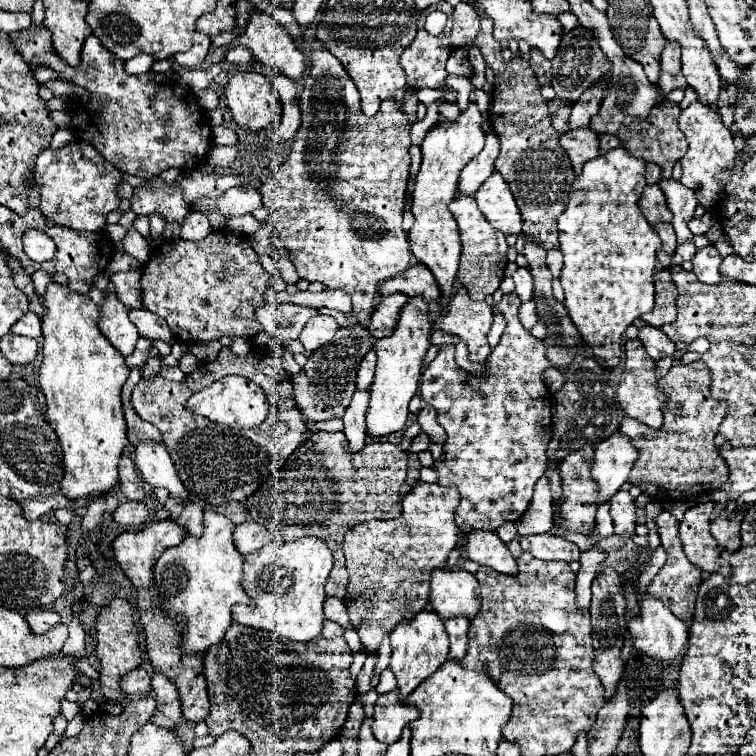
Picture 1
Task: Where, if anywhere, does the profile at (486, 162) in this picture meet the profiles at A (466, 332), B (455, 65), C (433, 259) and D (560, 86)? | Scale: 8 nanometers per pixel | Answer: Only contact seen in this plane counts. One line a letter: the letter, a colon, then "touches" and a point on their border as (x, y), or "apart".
A: apart
B: apart
C: touches (468, 162)
D: apart

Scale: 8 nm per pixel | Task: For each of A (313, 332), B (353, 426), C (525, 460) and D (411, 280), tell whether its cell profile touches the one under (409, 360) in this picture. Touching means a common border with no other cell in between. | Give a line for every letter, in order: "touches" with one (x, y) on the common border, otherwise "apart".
A: apart
B: touches (366, 410)
C: touches (419, 380)
D: touches (421, 296)

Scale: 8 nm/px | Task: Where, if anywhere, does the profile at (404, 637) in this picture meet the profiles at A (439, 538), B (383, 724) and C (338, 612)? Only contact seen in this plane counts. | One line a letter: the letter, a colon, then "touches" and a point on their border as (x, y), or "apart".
A: touches (408, 619)
B: touches (399, 695)
C: apart

